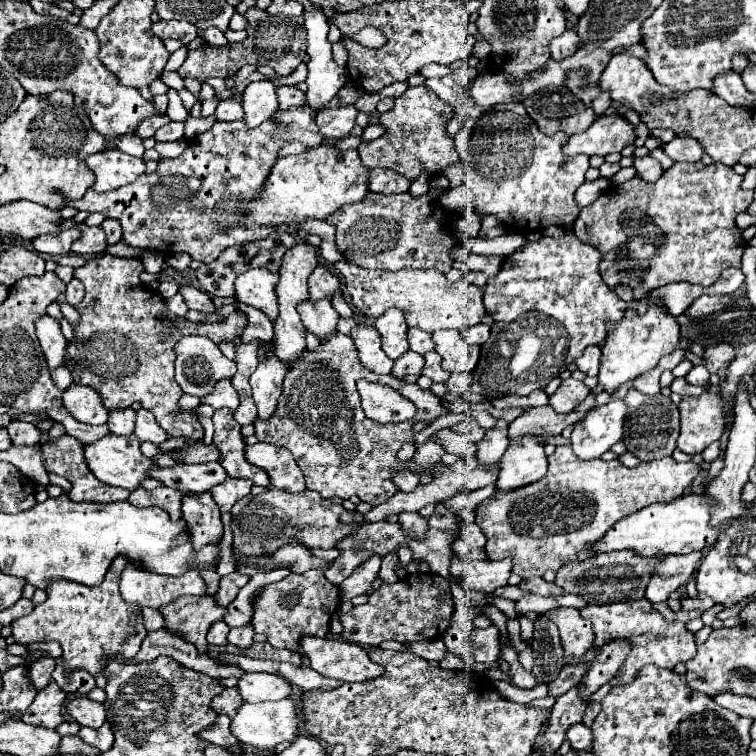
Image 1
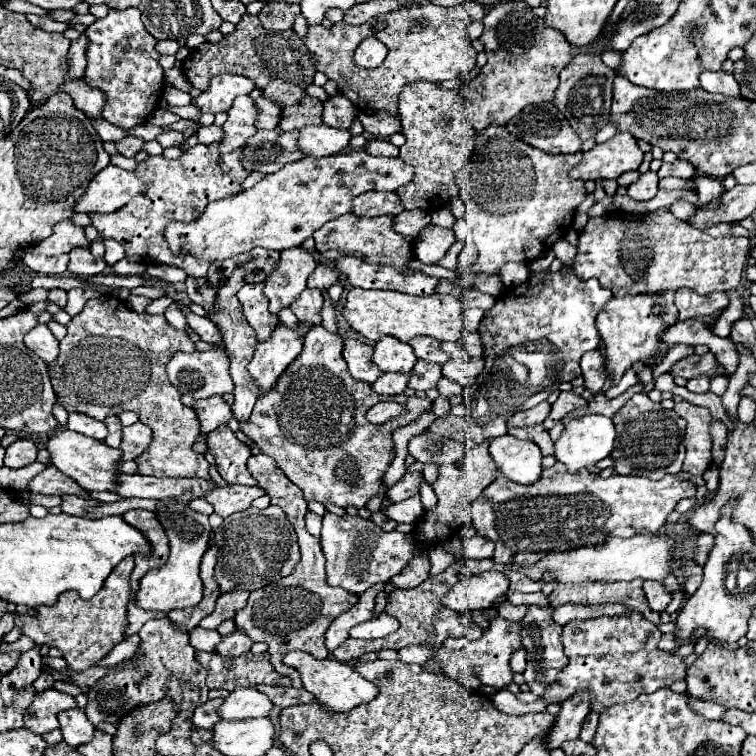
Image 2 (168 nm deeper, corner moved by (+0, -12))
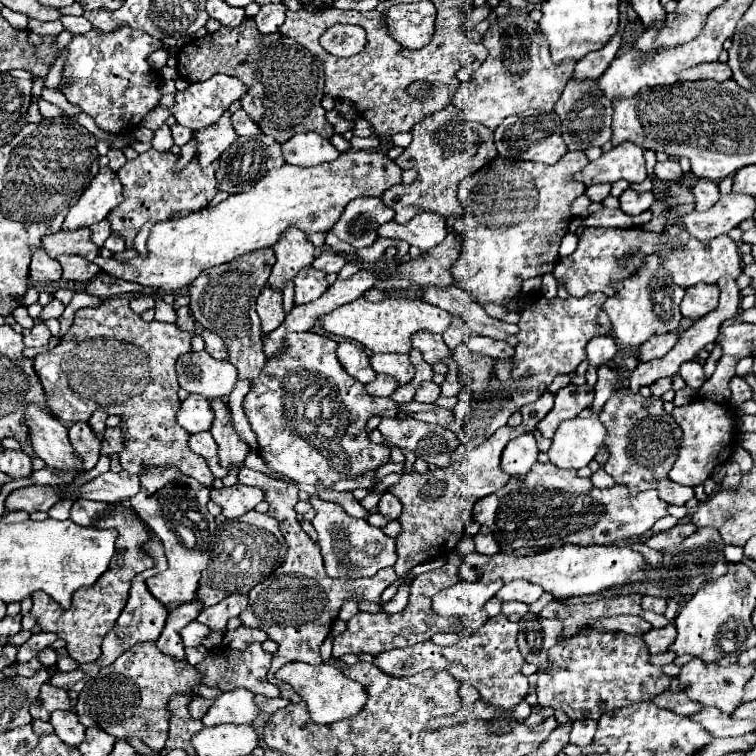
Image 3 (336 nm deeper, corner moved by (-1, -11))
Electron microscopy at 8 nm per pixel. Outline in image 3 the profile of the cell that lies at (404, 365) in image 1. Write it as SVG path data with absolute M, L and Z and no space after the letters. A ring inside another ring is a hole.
M376 375L376 379L366 385L366 393L378 397L390 397L396 391L396 387L398 383L394 383L394 379L390 379L388 375Z

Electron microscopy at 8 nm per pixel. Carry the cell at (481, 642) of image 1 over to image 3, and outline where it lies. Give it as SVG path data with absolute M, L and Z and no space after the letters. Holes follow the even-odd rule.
M498 615L498 617L488 619L478 631L462 637L456 645L440 647L440 645L434 645L432 641L424 641L414 647L378 653L378 655L374 655L374 665L378 669L382 669L386 675L394 675L394 677L414 675L424 669L448 671L450 675L458 677L460 683L474 685L484 703L494 705L502 711L500 717L492 719L496 725L496 727L492 727L492 731L494 731L494 735L504 735L506 731L510 731L508 723L514 719L514 717L508 717L506 711L512 711L528 695L528 687L530 687L528 677L522 675L522 671L520 671L524 657L518 651L516 635L518 635L518 623L512 623L504 615Z

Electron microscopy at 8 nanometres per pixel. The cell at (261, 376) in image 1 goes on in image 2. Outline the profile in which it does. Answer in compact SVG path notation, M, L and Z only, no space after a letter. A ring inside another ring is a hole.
M281 324L275 328L275 332L269 340L257 344L255 356L249 362L247 370L259 386L259 396L263 396L275 388L275 384L279 382L285 368L303 350L303 336L307 334L307 330L309 330L309 326L305 326L305 324L301 324L299 332Z

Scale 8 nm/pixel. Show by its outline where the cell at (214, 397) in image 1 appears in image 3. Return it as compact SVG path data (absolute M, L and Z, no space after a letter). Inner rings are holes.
M188 395L176 413L178 425L182 425L188 433L200 433L210 429L214 421L214 413L210 411L210 403L200 395Z

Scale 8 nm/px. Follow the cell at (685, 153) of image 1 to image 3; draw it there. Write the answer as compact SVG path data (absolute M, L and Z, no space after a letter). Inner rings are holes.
M666 159L666 161L654 165L654 175L656 175L658 179L662 179L662 181L678 181L678 179L682 179L684 173L682 173L678 161Z

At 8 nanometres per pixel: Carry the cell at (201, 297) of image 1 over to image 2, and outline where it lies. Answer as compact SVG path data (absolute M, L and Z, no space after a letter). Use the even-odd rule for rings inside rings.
M187 312L185 318L187 318L187 324L201 336L201 340L219 344L219 340L221 340L221 332L219 332L219 328L217 328L209 318L197 316L197 314L193 314L193 312Z

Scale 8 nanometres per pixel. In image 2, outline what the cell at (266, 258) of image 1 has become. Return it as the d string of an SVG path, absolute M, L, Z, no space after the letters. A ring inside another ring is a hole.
M253 248L251 252L245 252L245 254L237 256L237 258L229 258L229 260L223 260L223 262L213 262L205 278L189 276L185 280L187 296L191 298L191 302L201 304L209 312L209 320L213 320L217 324L217 328L221 330L223 342L227 346L227 356L231 360L229 374L231 374L231 378L235 382L235 390L233 390L235 400L233 400L231 408L233 408L233 416L239 422L249 420L251 410L253 410L255 400L257 400L257 384L253 382L253 378L245 370L245 366L253 358L253 352L255 352L255 346L257 346L257 334L249 326L249 322L245 320L245 314L241 310L241 302L237 300L237 292L247 282L263 282L273 272L273 266L277 262L279 262L279 252L265 250L265 248Z

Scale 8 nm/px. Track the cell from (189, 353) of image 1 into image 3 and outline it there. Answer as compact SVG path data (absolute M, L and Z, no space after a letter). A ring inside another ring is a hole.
M206 351L184 353L176 363L176 371L182 389L206 399L230 395L238 377L232 363L216 361Z

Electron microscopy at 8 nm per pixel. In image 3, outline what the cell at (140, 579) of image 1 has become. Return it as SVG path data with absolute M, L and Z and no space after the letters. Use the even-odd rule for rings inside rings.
M146 467L146 471L138 477L140 493L130 499L130 507L134 507L146 527L162 539L168 557L168 569L146 579L148 591L164 605L188 603L196 595L200 573L206 569L214 547L216 523L206 509L206 503L210 501L210 487L204 487L174 467Z

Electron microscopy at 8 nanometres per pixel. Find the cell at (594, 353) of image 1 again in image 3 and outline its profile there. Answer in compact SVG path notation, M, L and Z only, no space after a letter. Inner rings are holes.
M602 335L602 337L594 337L588 343L586 351L588 351L590 365L600 367L600 365L604 365L604 363L608 363L608 361L612 361L616 357L618 347L616 347L616 343L614 343L614 339L610 335Z

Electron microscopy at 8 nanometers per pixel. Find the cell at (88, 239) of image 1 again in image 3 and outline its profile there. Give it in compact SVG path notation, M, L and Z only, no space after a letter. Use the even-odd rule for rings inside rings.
M60 255L58 263L62 265L62 279L64 281L90 281L100 271L98 265L82 259L82 257L76 257L76 255Z

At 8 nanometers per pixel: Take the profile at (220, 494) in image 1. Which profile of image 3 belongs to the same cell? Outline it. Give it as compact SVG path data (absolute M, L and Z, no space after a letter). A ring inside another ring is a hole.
M232 485L222 489L211 489L210 499L218 505L222 505L222 513L228 519L236 519L248 511L252 511L262 499L262 491L258 487L246 487L246 485Z

